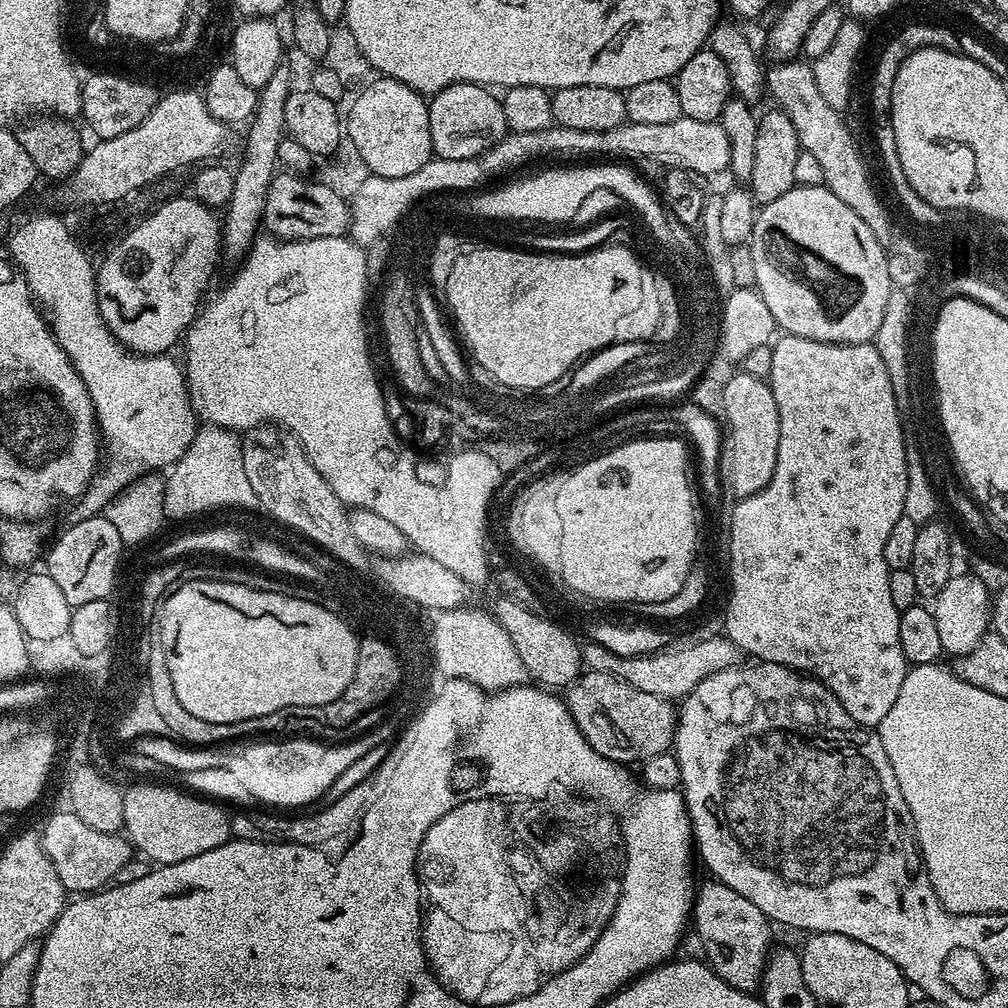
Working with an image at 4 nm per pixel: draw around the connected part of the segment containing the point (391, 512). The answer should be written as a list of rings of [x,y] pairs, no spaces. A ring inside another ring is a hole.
[[[275,238],[257,239],[241,263],[236,272],[236,280],[232,280],[212,301],[201,307],[196,313],[196,319],[188,328],[182,340],[184,348],[184,360],[182,367],[188,381],[188,397],[192,399],[192,409],[196,411],[197,417],[204,424],[213,424],[219,428],[231,428],[233,432],[240,434],[250,428],[263,425],[265,422],[275,422],[283,426],[289,432],[294,433],[302,442],[314,470],[322,474],[324,481],[332,488],[332,493],[337,496],[343,504],[352,508],[365,508],[374,514],[382,514],[386,522],[394,522],[398,530],[407,538],[409,545],[417,552],[434,558],[434,562],[442,562],[446,570],[454,570],[458,578],[466,576],[469,580],[478,580],[483,583],[481,576],[484,575],[484,553],[481,547],[481,527],[484,517],[484,504],[492,491],[492,484],[496,482],[496,468],[487,464],[483,456],[466,455],[456,456],[451,466],[450,482],[446,490],[440,490],[436,486],[426,486],[419,483],[413,475],[414,465],[410,464],[410,454],[399,434],[396,433],[393,417],[388,417],[388,408],[384,405],[384,396],[380,393],[381,381],[369,371],[368,361],[364,360],[364,346],[362,342],[352,342],[360,336],[360,332],[352,332],[352,288],[356,288],[356,282],[362,278],[362,264],[360,264],[360,252],[352,246],[340,243],[339,240],[285,240],[283,242]]]

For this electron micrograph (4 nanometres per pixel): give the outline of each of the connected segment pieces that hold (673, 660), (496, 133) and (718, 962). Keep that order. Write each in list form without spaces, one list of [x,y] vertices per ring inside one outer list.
[[[723,634],[708,636],[697,644],[684,644],[681,648],[667,646],[657,652],[641,652],[639,655],[615,653],[596,643],[585,643],[582,648],[582,660],[589,672],[610,674],[614,678],[622,678],[622,682],[630,682],[630,686],[638,686],[638,690],[646,690],[646,694],[658,694],[663,700],[673,702],[692,692],[702,678],[714,674],[718,670],[726,670],[737,663],[738,650],[728,637]]]
[[[451,84],[428,100],[432,150],[439,159],[474,158],[509,135],[504,105],[488,92],[483,84]]]
[[[708,878],[701,888],[699,885],[695,889],[690,924],[702,938],[702,956],[708,967],[730,986],[743,992],[755,993],[761,987],[764,970],[770,963],[774,928],[768,916],[762,914],[750,898],[742,898],[738,890],[730,890],[730,886],[720,880]]]

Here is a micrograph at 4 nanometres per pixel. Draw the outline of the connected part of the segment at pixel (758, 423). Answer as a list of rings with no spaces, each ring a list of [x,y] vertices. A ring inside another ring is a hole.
[[[743,370],[733,371],[731,378],[726,382],[724,397],[726,414],[722,420],[726,431],[723,433],[724,445],[720,455],[720,482],[727,491],[729,488],[733,492],[736,500],[741,500],[750,494],[758,494],[758,490],[762,490],[774,474],[774,466],[778,462],[778,406],[774,402],[771,383]]]

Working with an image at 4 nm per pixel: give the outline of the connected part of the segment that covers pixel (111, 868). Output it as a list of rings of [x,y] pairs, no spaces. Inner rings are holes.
[[[74,812],[42,825],[42,843],[68,894],[91,894],[103,889],[134,855],[131,843],[123,835],[94,830]]]

